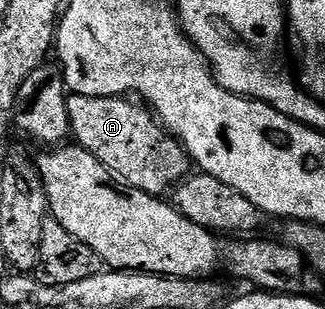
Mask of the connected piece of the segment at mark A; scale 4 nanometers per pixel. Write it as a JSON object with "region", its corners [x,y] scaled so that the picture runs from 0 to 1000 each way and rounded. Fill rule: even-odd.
{"region":[[[222,301],[209,314],[209,398],[218,440],[231,466],[277,489],[277,502],[289,502],[289,515],[302,515],[302,528],[326,537],[348,573],[378,589],[391,608],[431,612],[440,625],[471,631],[505,631],[517,608],[514,625],[582,570],[582,502],[566,472],[471,379],[465,350],[434,346],[428,337],[403,340],[400,330],[394,314],[268,314]]]}

